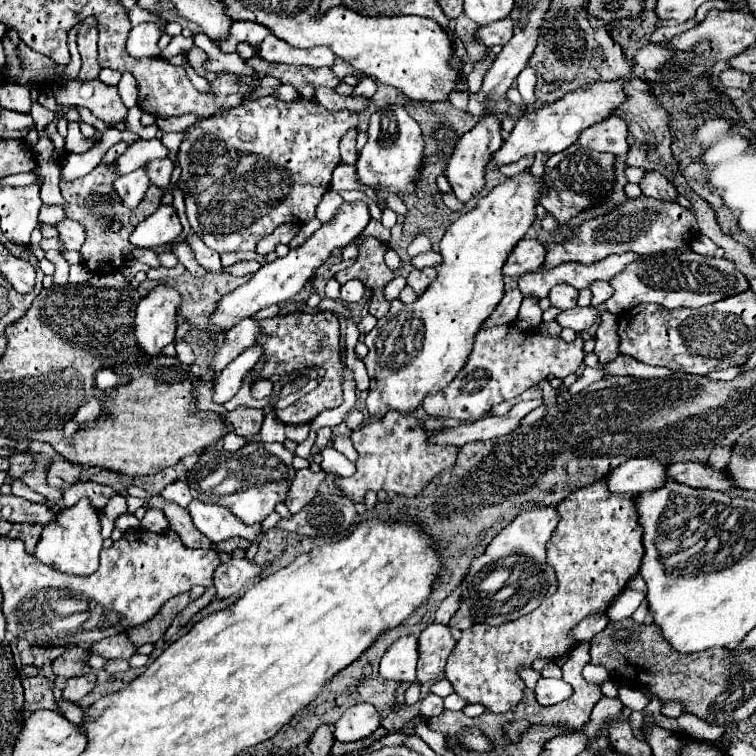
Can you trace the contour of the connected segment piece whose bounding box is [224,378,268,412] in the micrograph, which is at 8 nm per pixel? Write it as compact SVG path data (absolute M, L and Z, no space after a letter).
M247 378L242 382L239 392L228 402L224 404L227 411L236 409L239 405L247 405L254 408L264 408L266 402L259 402L257 399L253 399L250 393L251 381Z

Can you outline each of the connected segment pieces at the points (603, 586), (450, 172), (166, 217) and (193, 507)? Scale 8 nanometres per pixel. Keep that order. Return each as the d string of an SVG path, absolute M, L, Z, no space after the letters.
M601 477L577 491L573 495L567 495L559 505L559 523L553 531L553 537L547 543L547 563L557 573L557 591L555 595L547 597L533 613L519 617L515 621L491 627L485 623L477 623L461 633L457 639L447 667L445 675L453 683L455 693L465 699L467 703L481 703L489 711L503 713L515 707L523 699L525 683L519 677L519 669L533 667L533 661L537 659L549 659L559 661L563 655L571 653L575 645L579 645L577 639L571 637L571 631L579 621L591 615L603 615L607 607L613 603L613 599L627 587L627 583L639 573L641 557L643 557L643 529L639 525L639 515L635 511L635 495L615 495L607 491L607 477Z
M483 113L481 121L471 129L467 131L457 147L455 147L455 153L451 155L449 163L447 163L447 171L445 171L445 177L447 181L451 183L451 191L455 193L455 197L459 201L469 201L475 193L479 193L485 185L485 167L491 159L491 153L495 153L503 143L503 133L501 133L501 121L495 113Z
M173 203L159 205L153 215L149 215L145 221L141 221L135 231L131 233L131 243L141 249L151 249L157 245L173 243L183 233L183 227L179 223L177 211Z
M191 501L187 505L187 511L191 513L195 527L213 543L219 543L227 537L241 537L253 541L262 532L261 523L243 525L241 519L235 519L231 511L218 504Z

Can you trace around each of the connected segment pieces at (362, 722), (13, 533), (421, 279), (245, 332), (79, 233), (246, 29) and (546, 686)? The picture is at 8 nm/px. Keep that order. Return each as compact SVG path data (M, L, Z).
M359 703L349 707L343 717L335 723L333 735L341 743L359 741L371 735L381 725L381 717L371 703Z
M17 523L13 525L13 529L7 533L9 537L19 537L25 541L25 551L27 553L33 553L35 551L35 545L41 537L41 531L43 531L43 525L27 525L27 523Z
M425 267L425 269L413 269L407 275L407 285L413 287L413 291L421 293L429 287L429 283L435 279L435 269L433 267Z
M257 317L243 319L239 325L235 325L231 331L227 331L227 339L217 349L213 357L213 371L223 371L227 363L231 363L243 349L255 345L255 339L261 335L261 321Z
M65 217L55 227L59 231L61 241L65 243L65 249L79 249L83 245L83 241L85 241L85 229L79 223L75 223L69 217Z
M237 21L233 27L231 27L231 33L229 33L229 39L225 43L219 45L219 49L223 53L235 53L235 47L237 43L241 41L247 41L249 45L257 47L271 31L267 31L267 27L259 27L257 23L251 23L251 21Z
M539 679L535 687L535 697L541 705L555 705L573 695L573 687L563 679Z

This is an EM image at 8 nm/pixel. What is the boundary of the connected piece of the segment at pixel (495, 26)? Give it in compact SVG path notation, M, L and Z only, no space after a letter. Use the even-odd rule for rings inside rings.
M511 17L501 19L499 23L491 23L487 27L479 27L477 31L477 39L485 45L485 47L493 47L493 45L505 45L511 35L513 35L513 25L515 21Z

